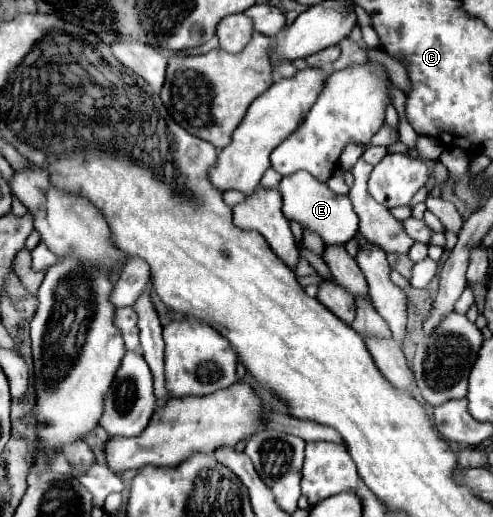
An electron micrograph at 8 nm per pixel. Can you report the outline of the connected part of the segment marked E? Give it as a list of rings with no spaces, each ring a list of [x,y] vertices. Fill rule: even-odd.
[[[306,171],[282,177],[278,191],[282,195],[282,213],[288,221],[298,221],[302,229],[308,229],[322,237],[326,245],[344,245],[358,233],[358,215],[346,195],[334,193],[326,183],[320,183]]]

